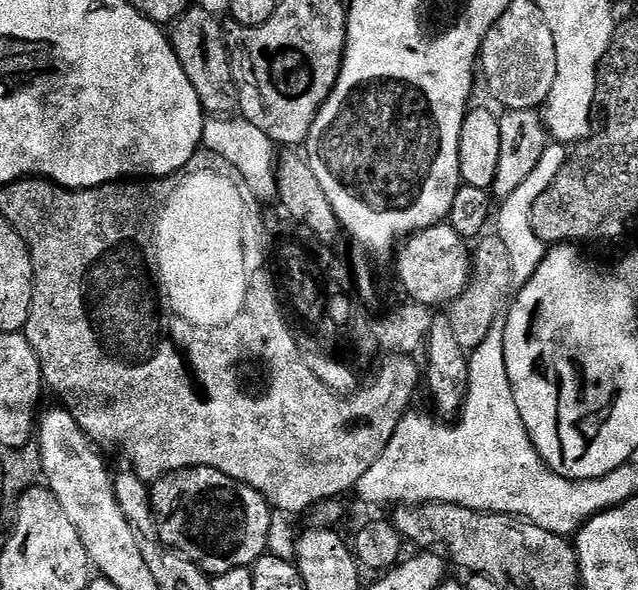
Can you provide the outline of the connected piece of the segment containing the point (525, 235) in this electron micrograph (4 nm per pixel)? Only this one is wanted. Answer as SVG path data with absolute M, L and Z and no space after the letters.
M549 143L546 151L542 151L542 159L538 159L538 167L534 167L534 171L530 171L530 176L518 186L518 191L514 191L514 195L503 198L501 205L504 206L501 209L499 206L498 236L502 239L502 243L506 243L506 251L510 251L513 286L519 287L527 283L534 275L536 268L542 263L546 246L534 235L534 227L530 227L532 204L536 202L538 195L542 195L542 191L546 191L546 187L550 187L550 183L554 183L558 171L562 171L562 167L568 162L568 155L569 150L563 144Z

